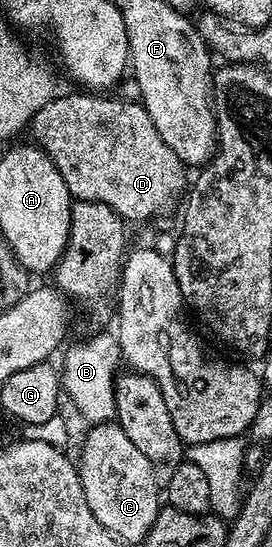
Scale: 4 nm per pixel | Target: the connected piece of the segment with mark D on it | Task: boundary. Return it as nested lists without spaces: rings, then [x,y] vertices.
[[[98,92],[78,93],[82,94],[59,93],[58,97],[52,99],[48,104],[44,104],[44,108],[40,108],[40,112],[36,112],[36,116],[28,127],[29,133],[34,133],[33,141],[54,159],[60,176],[64,176],[64,184],[68,184],[68,192],[71,197],[80,202],[108,204],[108,208],[112,208],[123,220],[130,224],[142,222],[145,218],[150,218],[153,214],[160,213],[182,189],[182,193],[187,189],[188,178],[186,182],[186,174],[188,174],[188,170],[187,167],[183,166],[180,156],[176,156],[176,152],[172,152],[172,148],[168,148],[168,144],[164,144],[164,140],[160,140],[160,132],[156,132],[156,124],[152,124],[152,116],[148,116],[148,112],[142,107],[141,101],[125,102],[122,98],[102,98],[106,96]]]

